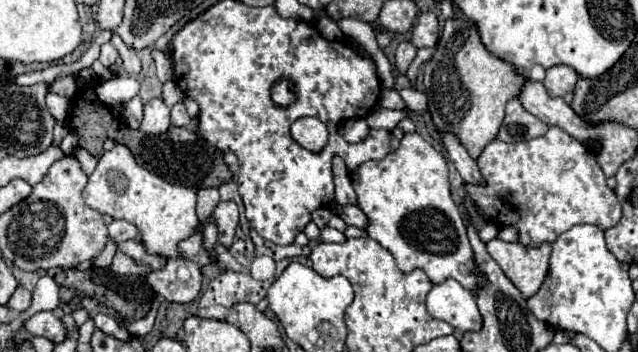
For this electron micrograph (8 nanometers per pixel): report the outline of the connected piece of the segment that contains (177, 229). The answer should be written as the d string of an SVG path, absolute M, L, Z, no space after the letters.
M114 145L98 161L96 171L88 177L84 203L112 219L132 221L140 229L140 239L146 251L164 259L178 257L178 243L198 225L196 193L182 185L172 185L136 163L126 145Z

